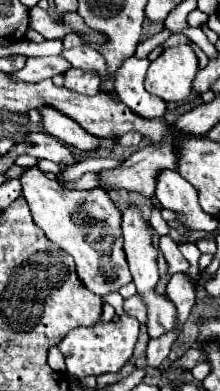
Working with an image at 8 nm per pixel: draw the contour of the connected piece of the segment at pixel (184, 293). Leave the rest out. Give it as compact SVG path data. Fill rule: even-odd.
M175 274L167 284L167 296L171 302L175 302L179 314L179 326L183 326L195 308L195 300L197 300L195 288L183 274Z

